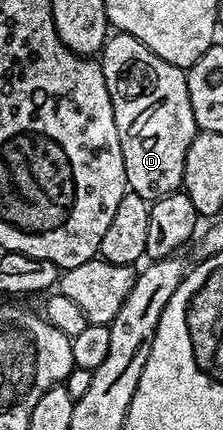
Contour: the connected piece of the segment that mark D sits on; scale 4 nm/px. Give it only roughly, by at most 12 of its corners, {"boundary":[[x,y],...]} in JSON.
{"boundary":[[111,34],[100,62],[127,188],[182,185],[199,132],[186,71]]}

